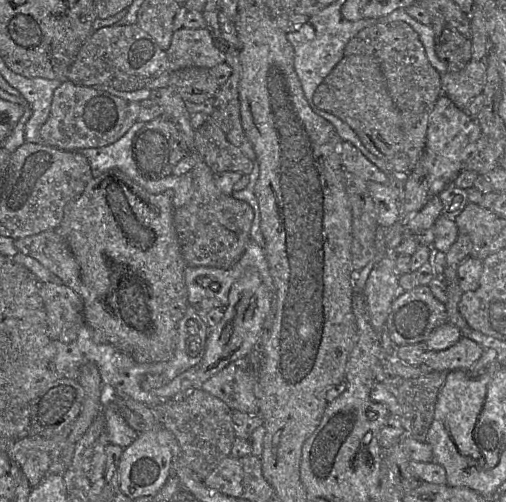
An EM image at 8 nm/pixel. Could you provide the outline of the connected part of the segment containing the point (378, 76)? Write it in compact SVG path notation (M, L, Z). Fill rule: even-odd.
M366 55L345 56L317 87L315 106L346 122L376 157L389 161L402 151L403 131L399 111L392 101L379 64Z

